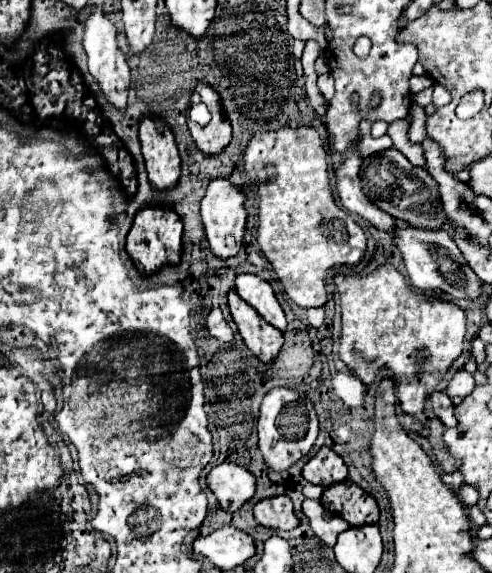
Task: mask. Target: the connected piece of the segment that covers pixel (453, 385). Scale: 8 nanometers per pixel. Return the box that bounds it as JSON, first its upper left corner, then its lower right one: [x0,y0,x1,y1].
[446,368,474,398]

